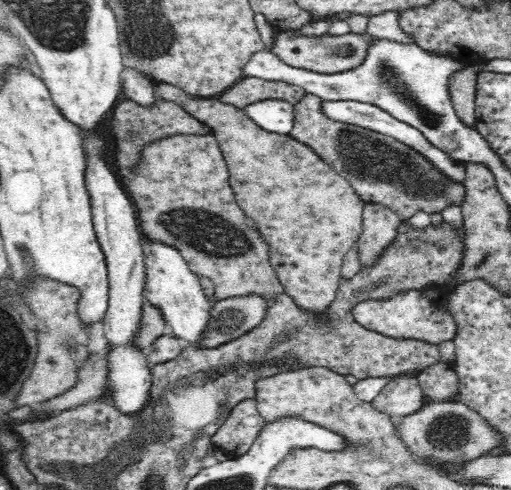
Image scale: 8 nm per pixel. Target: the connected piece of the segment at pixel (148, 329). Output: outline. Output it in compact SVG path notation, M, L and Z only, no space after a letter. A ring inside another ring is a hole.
M145 305L141 311L141 323L137 331L134 345L139 347L146 355L151 351L153 342L163 335L171 336L173 330L167 325L167 320L163 318L161 309L153 305Z

